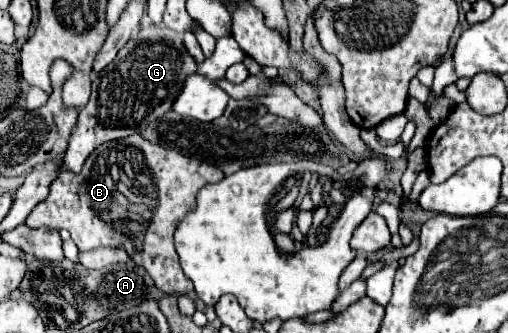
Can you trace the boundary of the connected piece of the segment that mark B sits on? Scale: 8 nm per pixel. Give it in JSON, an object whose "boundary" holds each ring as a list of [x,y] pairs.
{"boundary":[[[133,134],[101,144],[79,174],[61,172],[49,186],[49,196],[33,208],[25,224],[29,228],[69,230],[79,252],[101,246],[123,248],[149,272],[161,292],[189,294],[193,284],[179,266],[173,234],[177,224],[193,212],[199,188],[223,178],[217,166],[161,148],[141,134]]]}

